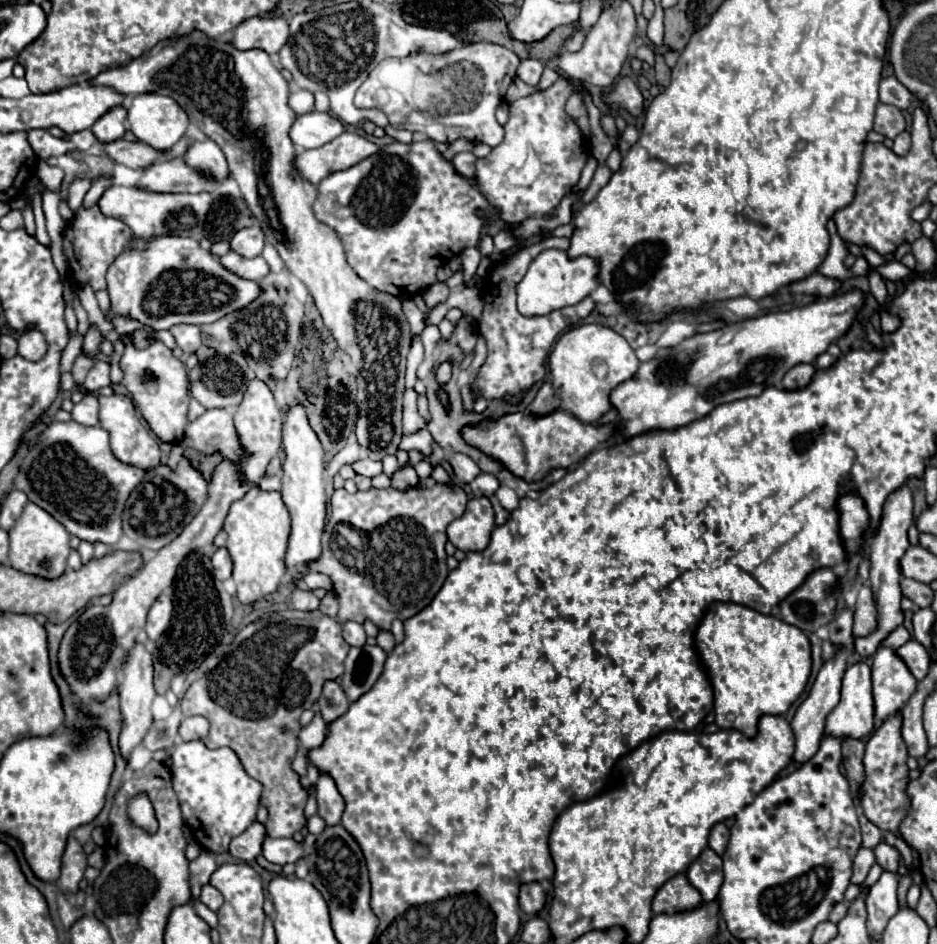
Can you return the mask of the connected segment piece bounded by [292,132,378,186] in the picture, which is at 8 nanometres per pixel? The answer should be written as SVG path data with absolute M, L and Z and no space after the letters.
M342 132L338 138L316 150L302 150L296 154L292 166L300 178L316 186L328 174L352 168L354 164L372 156L376 150L378 146L364 136L356 132Z

